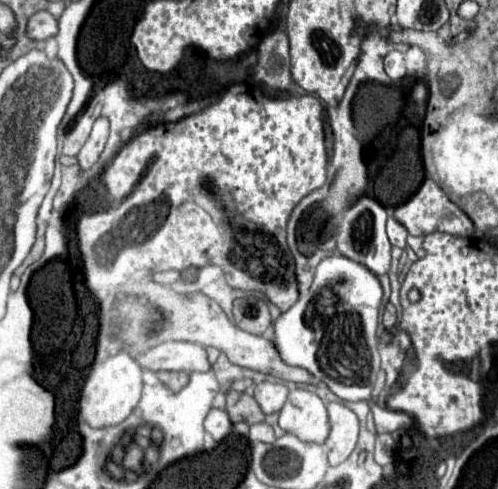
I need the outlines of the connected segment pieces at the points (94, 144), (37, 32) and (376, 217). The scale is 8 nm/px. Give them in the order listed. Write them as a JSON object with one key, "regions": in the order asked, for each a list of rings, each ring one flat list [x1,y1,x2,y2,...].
{"regions":[[[101,116,101,118,95,120,95,126,93,126,93,130,89,134,89,140,85,142,85,146,81,148,81,152,77,156,79,158,79,166,83,170,91,168,97,162,97,158,101,156,101,152,105,148,107,136,109,136,109,120]],[[37,12,31,16,27,32,33,40,47,40,55,36,55,32,59,32,57,18,53,18,49,12]],[[361,198,355,206,351,206,347,210,345,218,341,220,341,228,339,228,339,236,337,236,339,254,363,264,365,268,375,272,375,276,387,274,389,264,391,264,391,244,387,240,385,222,387,222,385,208,373,198]]]}

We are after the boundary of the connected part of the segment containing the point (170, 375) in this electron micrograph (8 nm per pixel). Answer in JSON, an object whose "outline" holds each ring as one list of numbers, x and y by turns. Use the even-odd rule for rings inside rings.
{"outline":[[159,372,161,382,165,382,171,390,179,390,183,388,183,384,187,384,189,374,187,372]]}

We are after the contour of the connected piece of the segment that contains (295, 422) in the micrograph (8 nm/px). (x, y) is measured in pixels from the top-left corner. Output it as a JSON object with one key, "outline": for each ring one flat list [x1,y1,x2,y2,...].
{"outline":[[295,388,279,412,279,426,303,442,323,444,329,436,325,402,305,388]]}

